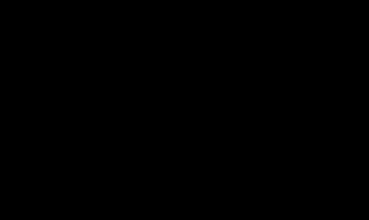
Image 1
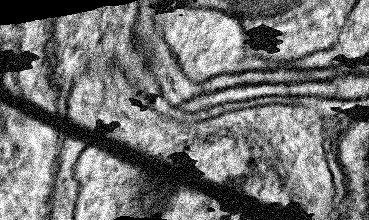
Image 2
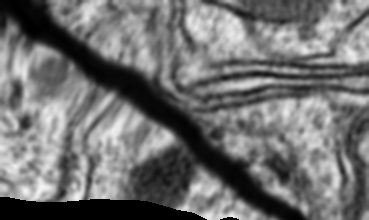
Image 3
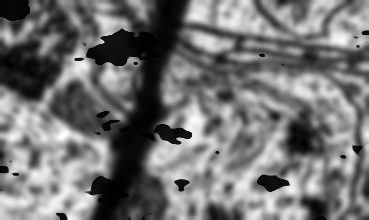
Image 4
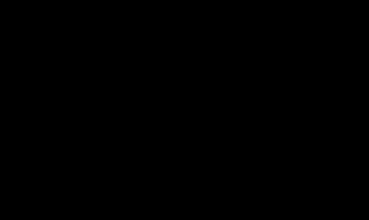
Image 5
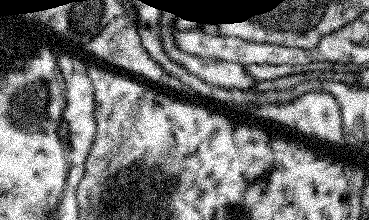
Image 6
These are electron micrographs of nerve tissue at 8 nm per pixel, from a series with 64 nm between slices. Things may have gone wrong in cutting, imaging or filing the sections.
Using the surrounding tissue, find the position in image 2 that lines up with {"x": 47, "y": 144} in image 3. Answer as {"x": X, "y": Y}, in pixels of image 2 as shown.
{"x": 37, "y": 172}

